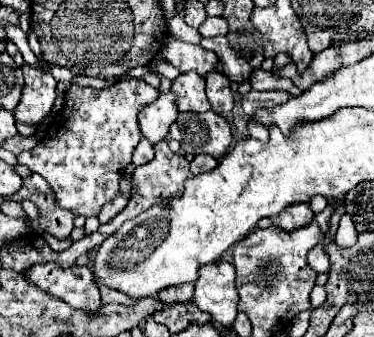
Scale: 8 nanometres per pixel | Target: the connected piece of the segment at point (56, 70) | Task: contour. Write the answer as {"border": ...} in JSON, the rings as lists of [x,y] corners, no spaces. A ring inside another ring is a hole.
{"border":[[[44,65],[46,70],[49,70],[58,81],[72,81],[76,75],[70,71],[70,69],[64,69],[64,67],[60,67],[57,65]]]}

